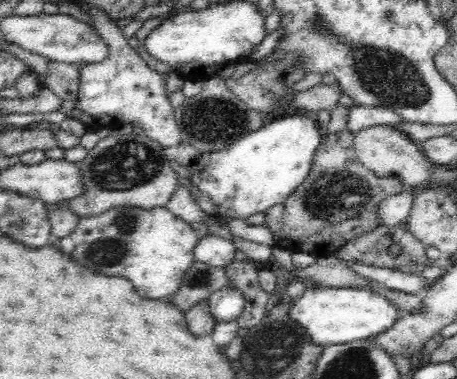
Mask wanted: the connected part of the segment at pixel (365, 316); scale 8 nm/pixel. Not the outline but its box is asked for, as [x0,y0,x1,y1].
[287,286,401,347]

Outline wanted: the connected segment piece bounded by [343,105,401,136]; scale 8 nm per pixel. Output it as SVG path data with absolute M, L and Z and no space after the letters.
M354 105L348 109L344 132L355 136L360 129L370 128L372 125L394 124L401 120L391 110L372 108L371 106Z

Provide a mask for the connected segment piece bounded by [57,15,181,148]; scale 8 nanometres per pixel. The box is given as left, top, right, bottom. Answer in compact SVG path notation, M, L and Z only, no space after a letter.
M98 16L96 18L97 33L109 46L106 60L97 63L87 63L78 73L78 92L71 99L62 99L57 109L64 118L80 120L86 124L86 116L96 116L98 124L103 129L116 128L122 122L134 122L144 128L148 138L156 141L162 147L178 146L181 134L177 129L175 112L170 108L168 100L162 96L162 77L156 71L150 70L144 60L129 47L128 41L121 35L120 27L114 25L114 20Z

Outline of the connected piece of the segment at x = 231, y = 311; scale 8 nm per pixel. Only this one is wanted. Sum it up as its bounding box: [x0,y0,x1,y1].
[206,286,245,323]

